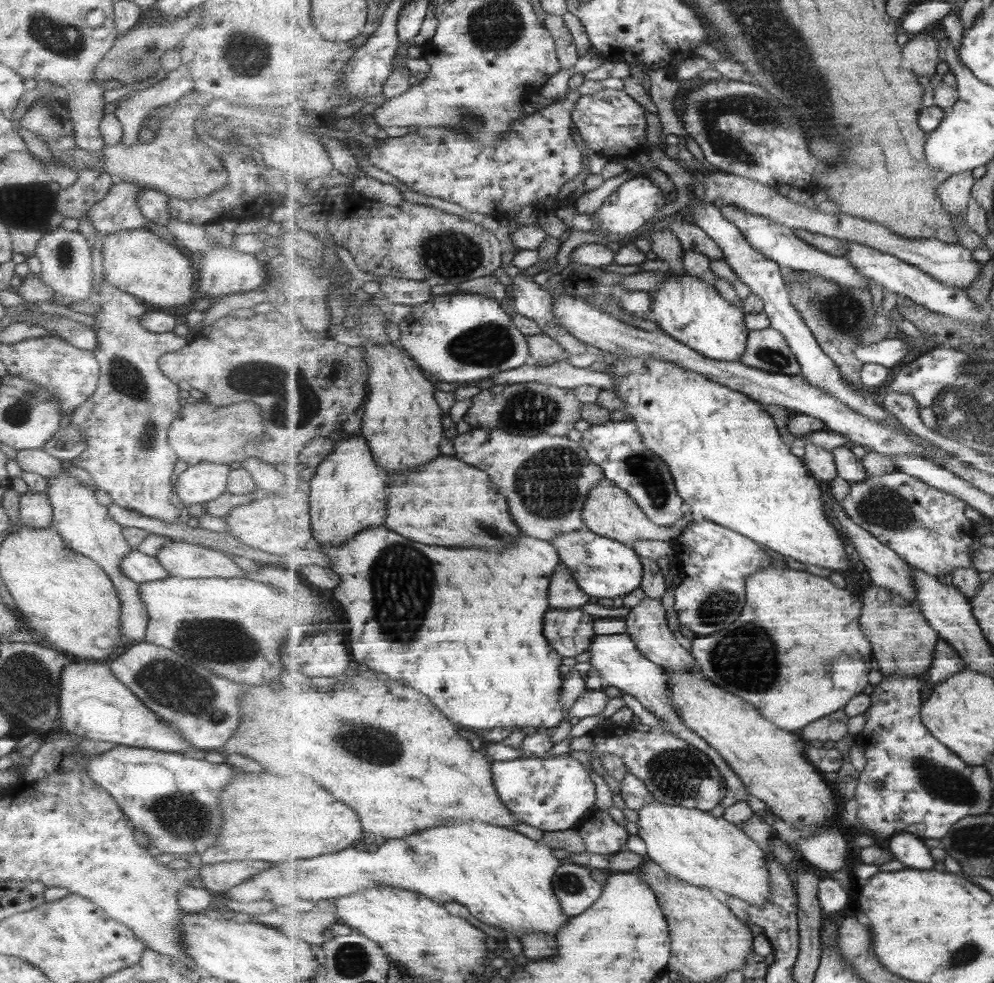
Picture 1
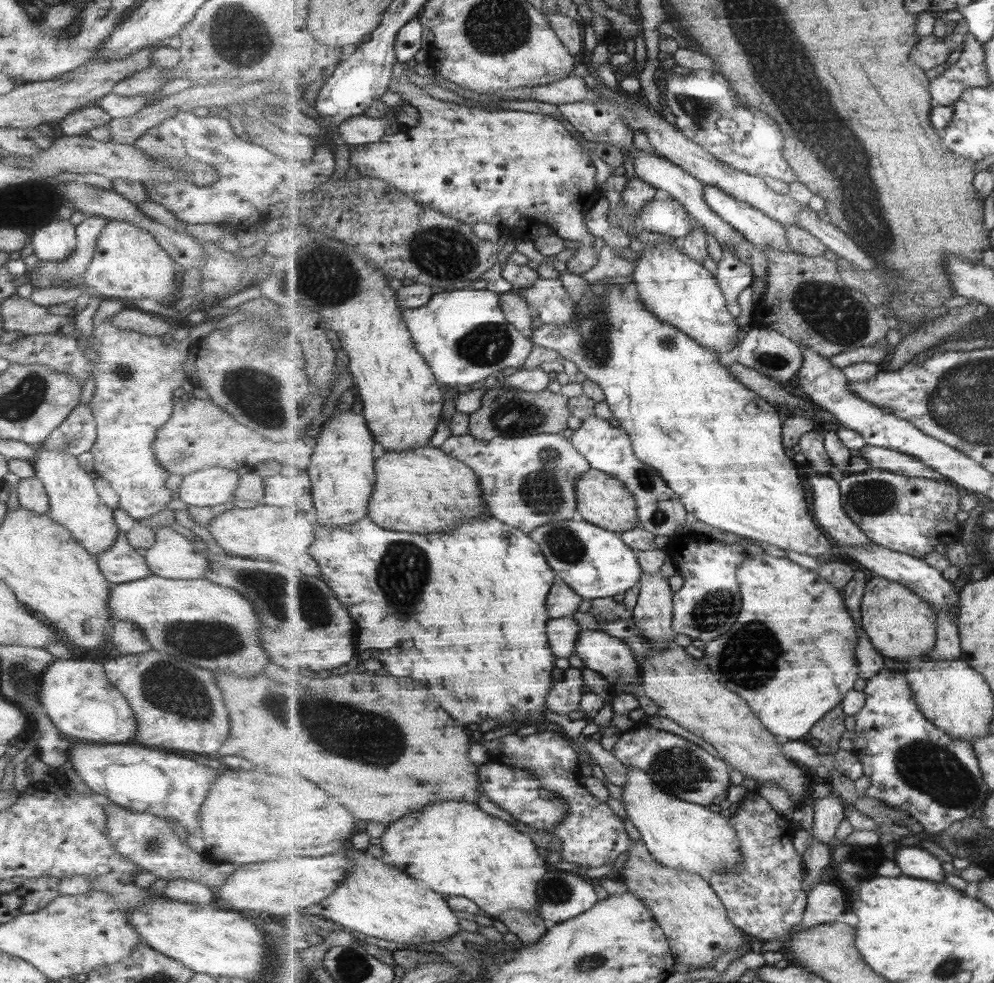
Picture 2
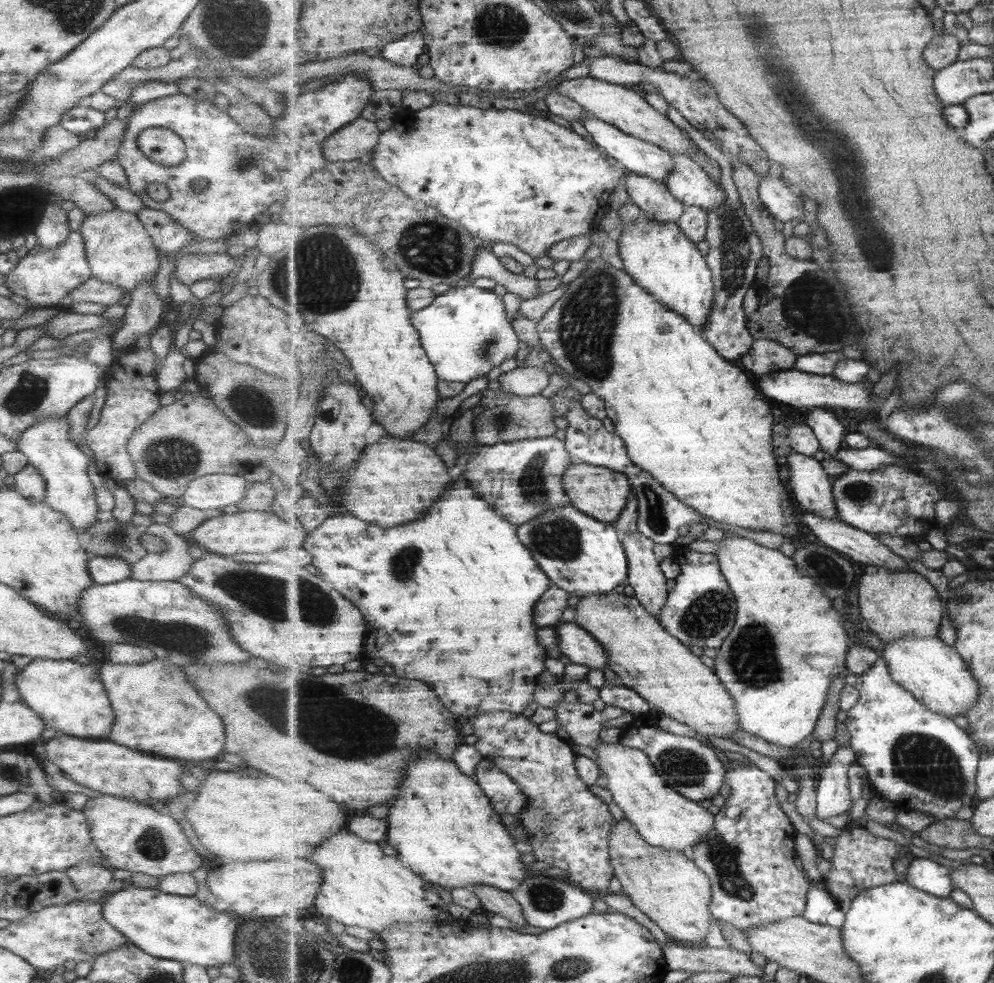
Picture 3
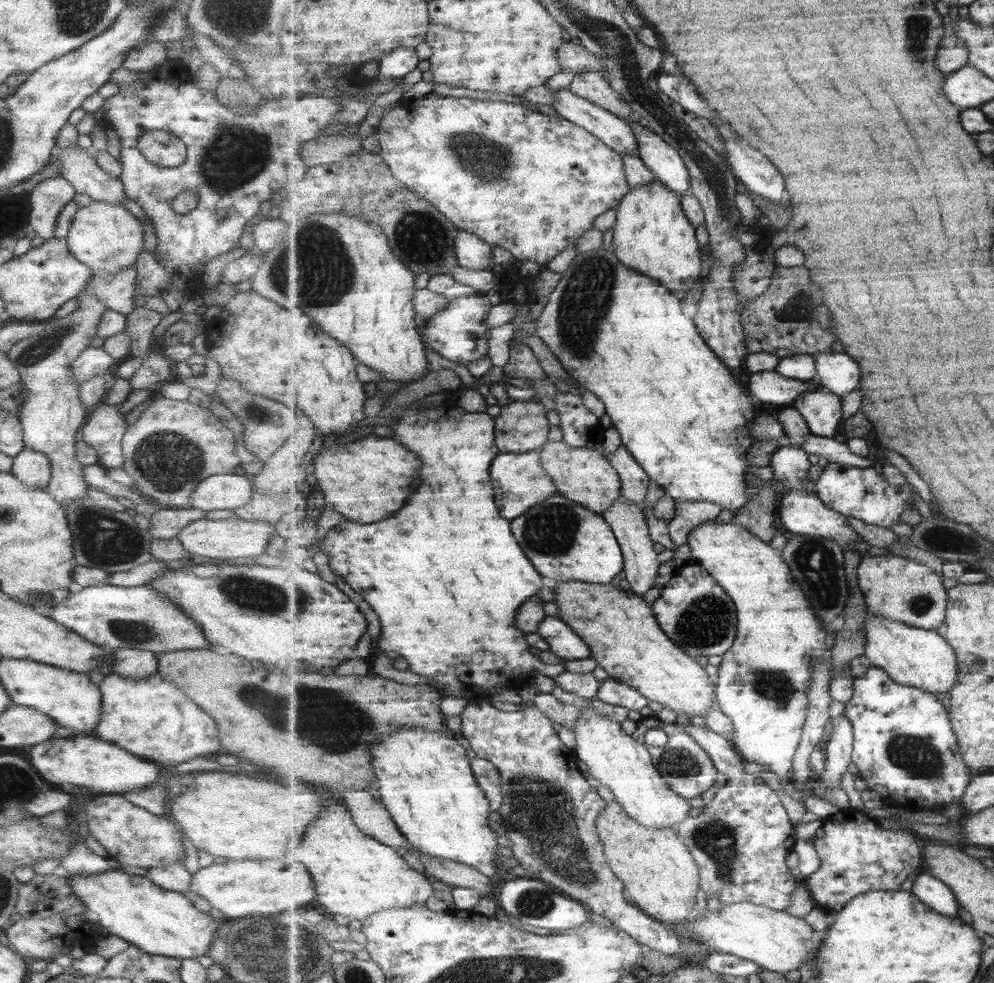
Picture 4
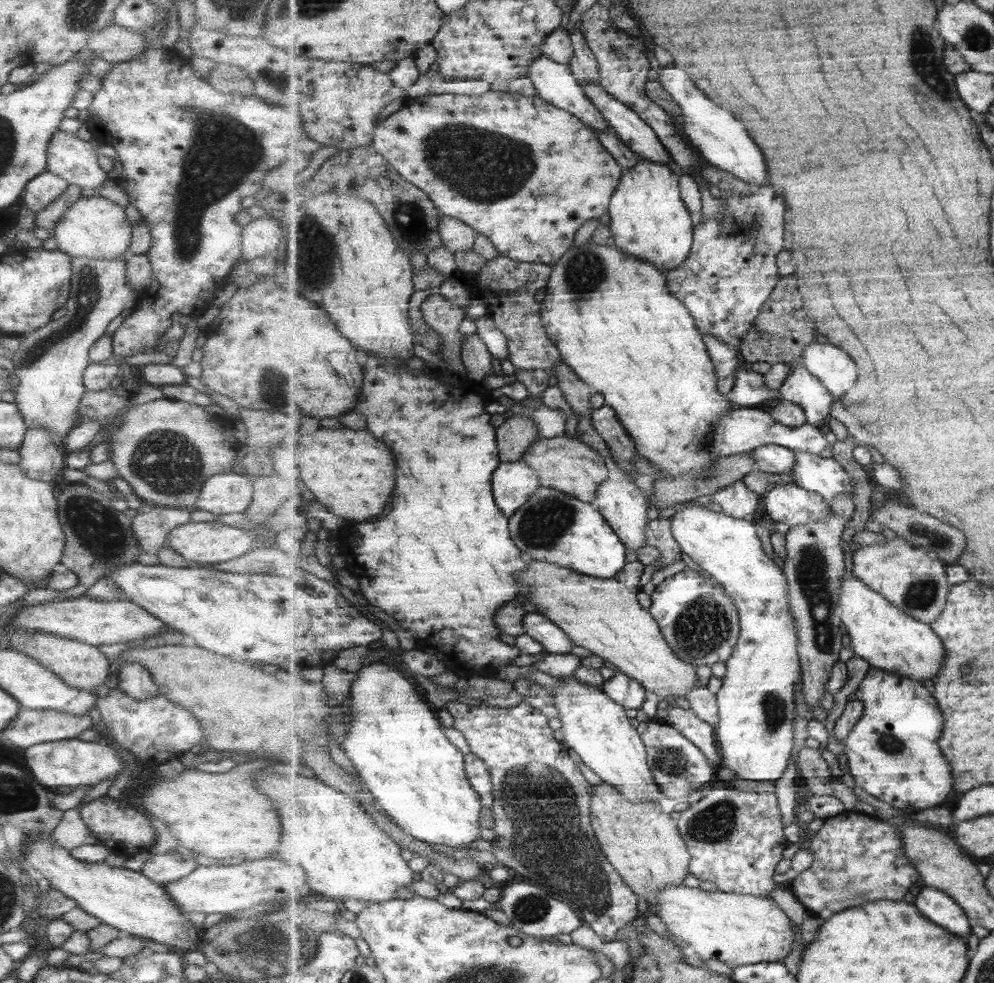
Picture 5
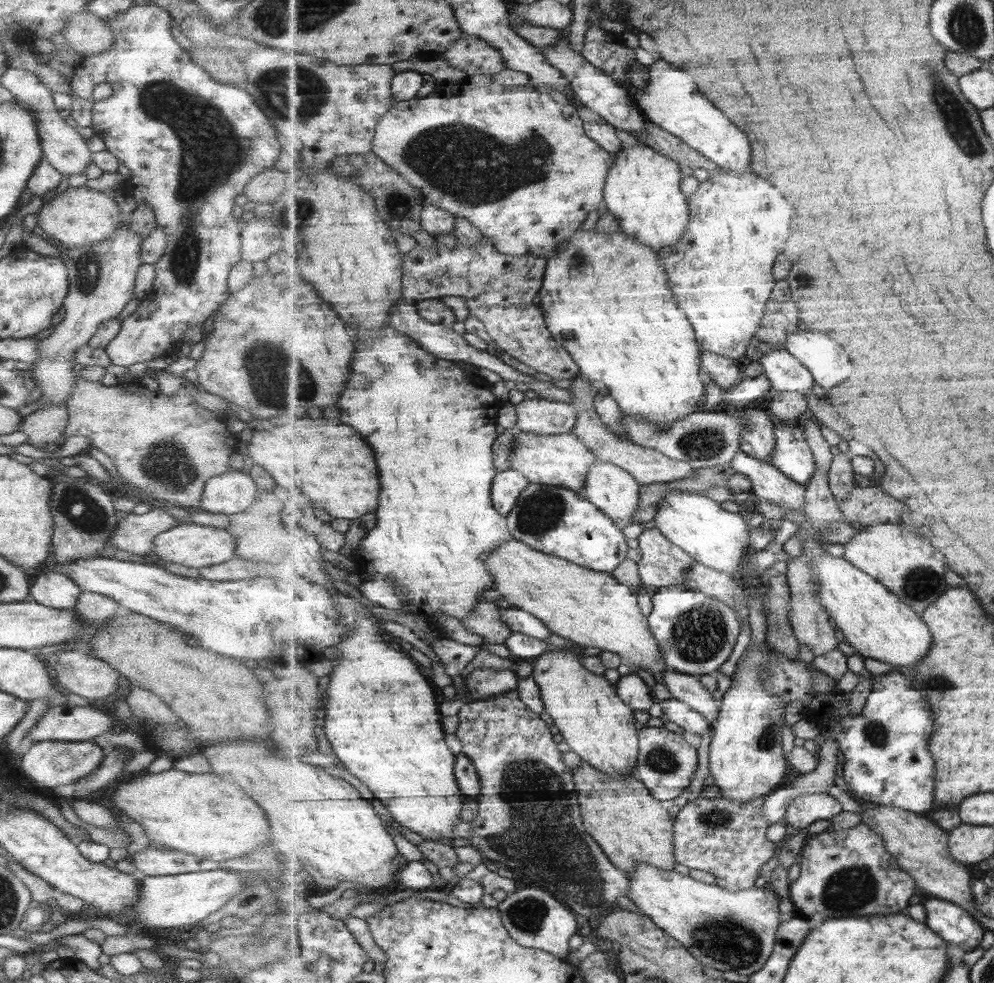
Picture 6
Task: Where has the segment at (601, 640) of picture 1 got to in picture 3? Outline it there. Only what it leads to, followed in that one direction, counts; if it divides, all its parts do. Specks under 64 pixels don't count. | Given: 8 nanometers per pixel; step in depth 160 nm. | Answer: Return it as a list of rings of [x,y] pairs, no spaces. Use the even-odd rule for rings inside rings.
[[[560,621],[554,625],[559,636],[559,646],[573,664],[584,664],[590,669],[605,668],[610,656],[599,640],[595,640],[585,628],[576,622]]]

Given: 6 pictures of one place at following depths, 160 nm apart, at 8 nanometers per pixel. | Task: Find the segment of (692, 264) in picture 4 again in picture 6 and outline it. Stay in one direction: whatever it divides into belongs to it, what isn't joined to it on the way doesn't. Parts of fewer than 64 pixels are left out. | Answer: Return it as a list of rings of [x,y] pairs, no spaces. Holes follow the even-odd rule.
[[[626,140],[621,153],[613,158],[604,188],[607,211],[621,223],[620,231],[641,244],[655,251],[674,246],[683,239],[689,225],[690,204],[681,186],[683,178],[681,166],[671,157],[647,144]]]

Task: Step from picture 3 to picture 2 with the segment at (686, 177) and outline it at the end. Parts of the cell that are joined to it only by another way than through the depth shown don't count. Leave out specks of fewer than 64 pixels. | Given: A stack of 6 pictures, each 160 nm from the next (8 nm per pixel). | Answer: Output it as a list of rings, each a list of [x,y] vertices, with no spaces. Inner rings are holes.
[[[705,184],[706,201],[712,209],[759,249],[772,246],[777,250],[792,250],[785,225],[753,208],[748,202],[737,200],[716,186]]]

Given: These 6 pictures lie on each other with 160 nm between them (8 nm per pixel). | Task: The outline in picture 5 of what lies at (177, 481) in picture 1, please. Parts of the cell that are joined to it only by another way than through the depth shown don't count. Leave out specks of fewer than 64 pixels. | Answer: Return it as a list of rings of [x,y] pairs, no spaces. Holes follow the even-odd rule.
[[[214,474],[203,481],[192,509],[211,514],[244,513],[252,497],[252,481],[245,474]]]

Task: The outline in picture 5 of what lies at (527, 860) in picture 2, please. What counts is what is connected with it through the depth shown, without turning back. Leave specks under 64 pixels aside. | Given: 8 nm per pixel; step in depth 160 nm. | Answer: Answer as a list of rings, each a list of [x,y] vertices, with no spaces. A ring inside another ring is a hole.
[[[380,661],[371,662],[369,665],[365,665],[361,670],[358,670],[357,678],[355,682],[351,682],[350,689],[347,698],[347,717],[351,726],[349,726],[349,736],[345,742],[341,742],[343,746],[341,748],[345,752],[346,756],[351,760],[353,766],[355,766],[357,772],[361,776],[361,780],[365,787],[371,791],[375,798],[378,800],[378,804],[383,808],[384,812],[407,833],[419,840],[428,842],[431,845],[446,845],[456,850],[469,850],[469,847],[475,840],[481,838],[481,824],[479,824],[479,818],[481,818],[481,810],[483,810],[484,802],[481,800],[480,794],[477,789],[472,785],[469,780],[468,772],[466,771],[466,755],[449,742],[449,738],[445,736],[445,726],[439,722],[437,710],[430,705],[425,698],[424,693],[419,687],[418,683],[413,678],[406,674],[404,671],[400,671],[399,668],[386,664]]]

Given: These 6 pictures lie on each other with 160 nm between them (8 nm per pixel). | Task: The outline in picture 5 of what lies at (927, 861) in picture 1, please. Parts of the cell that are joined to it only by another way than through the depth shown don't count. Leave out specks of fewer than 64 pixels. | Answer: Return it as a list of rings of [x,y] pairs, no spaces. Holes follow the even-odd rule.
[[[924,885],[920,888],[914,903],[929,920],[957,933],[957,936],[966,940],[967,936],[973,934],[968,913],[952,896],[949,896],[949,893]]]

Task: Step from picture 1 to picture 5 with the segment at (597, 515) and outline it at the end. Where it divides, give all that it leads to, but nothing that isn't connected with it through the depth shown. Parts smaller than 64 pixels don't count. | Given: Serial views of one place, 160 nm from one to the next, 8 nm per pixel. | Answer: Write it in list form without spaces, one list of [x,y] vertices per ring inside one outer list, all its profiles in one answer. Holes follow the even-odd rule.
[[[566,434],[555,438],[541,438],[529,448],[524,458],[539,474],[543,486],[566,492],[579,500],[592,503],[598,497],[598,488],[609,480],[605,457],[577,437]]]

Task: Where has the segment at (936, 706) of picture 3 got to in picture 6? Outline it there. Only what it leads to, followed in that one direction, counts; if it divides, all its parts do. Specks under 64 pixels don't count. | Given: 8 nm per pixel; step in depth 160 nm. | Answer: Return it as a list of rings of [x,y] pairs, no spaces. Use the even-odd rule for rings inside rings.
[[[820,554],[813,562],[813,572],[819,580],[821,604],[837,621],[842,639],[859,655],[893,666],[913,667],[932,650],[933,636],[920,613],[844,556]]]

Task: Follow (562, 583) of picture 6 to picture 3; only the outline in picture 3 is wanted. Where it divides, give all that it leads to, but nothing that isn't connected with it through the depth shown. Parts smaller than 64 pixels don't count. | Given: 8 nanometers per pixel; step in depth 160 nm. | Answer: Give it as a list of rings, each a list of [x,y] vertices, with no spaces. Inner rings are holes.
[[[601,593],[601,595],[585,595],[577,605],[576,623],[583,626],[595,640],[607,649],[610,662],[609,668],[619,676],[618,682],[638,692],[649,705],[659,711],[659,716],[670,717],[686,724],[700,733],[703,737],[717,736],[717,738],[731,739],[736,730],[742,729],[740,716],[733,695],[717,676],[714,667],[709,668],[701,662],[701,658],[689,650],[689,645],[683,644],[672,636],[660,623],[660,619],[647,612],[635,596],[625,596],[623,593]]]

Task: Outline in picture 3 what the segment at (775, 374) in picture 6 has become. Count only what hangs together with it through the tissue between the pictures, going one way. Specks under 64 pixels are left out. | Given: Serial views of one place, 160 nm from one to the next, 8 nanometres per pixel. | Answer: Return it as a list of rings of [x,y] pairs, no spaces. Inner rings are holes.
[[[815,406],[809,409],[807,423],[817,435],[826,457],[838,456],[838,452],[845,446],[847,431],[835,416],[833,407]]]

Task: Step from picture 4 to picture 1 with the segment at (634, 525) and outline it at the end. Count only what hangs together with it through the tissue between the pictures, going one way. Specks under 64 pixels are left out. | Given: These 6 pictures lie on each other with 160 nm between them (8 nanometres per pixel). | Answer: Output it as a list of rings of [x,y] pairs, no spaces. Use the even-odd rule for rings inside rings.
[[[646,597],[630,610],[625,619],[627,621],[626,634],[649,660],[662,666],[666,672],[674,672],[674,674],[686,674],[686,672],[696,670],[696,658],[673,636],[667,622],[667,610],[661,606],[661,601]]]

